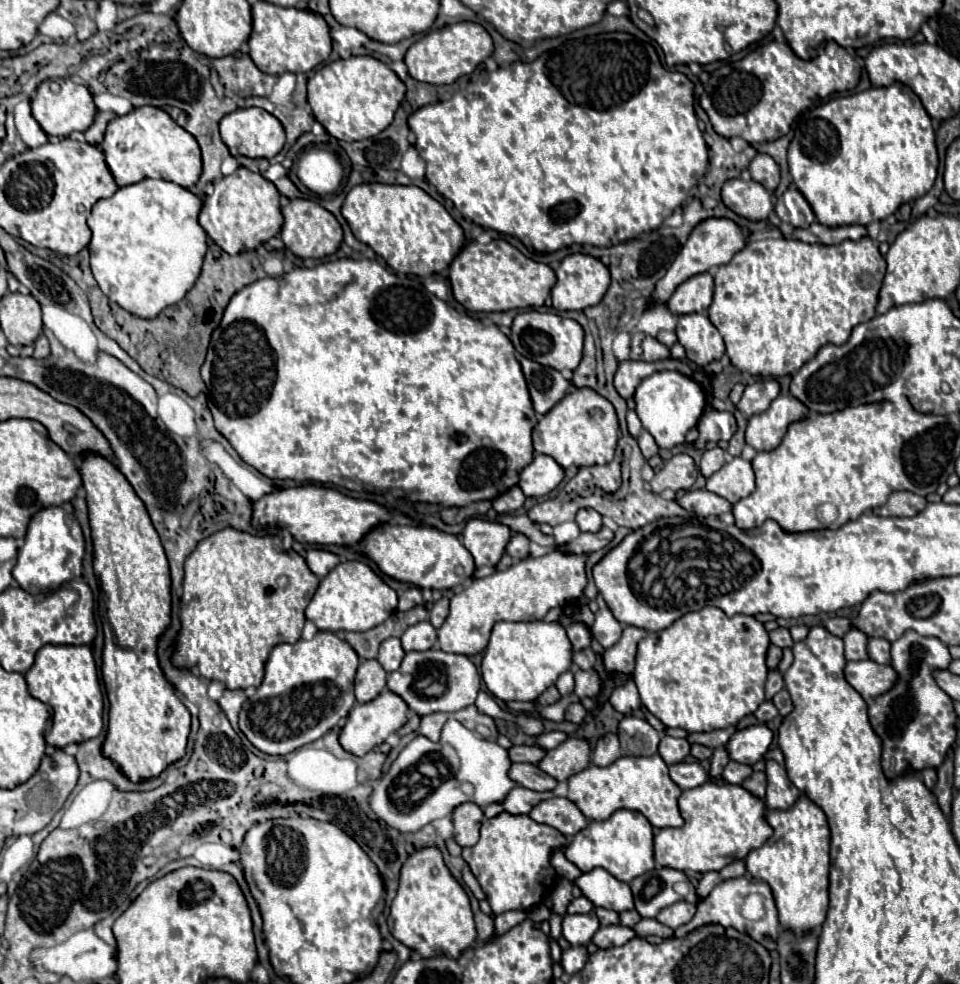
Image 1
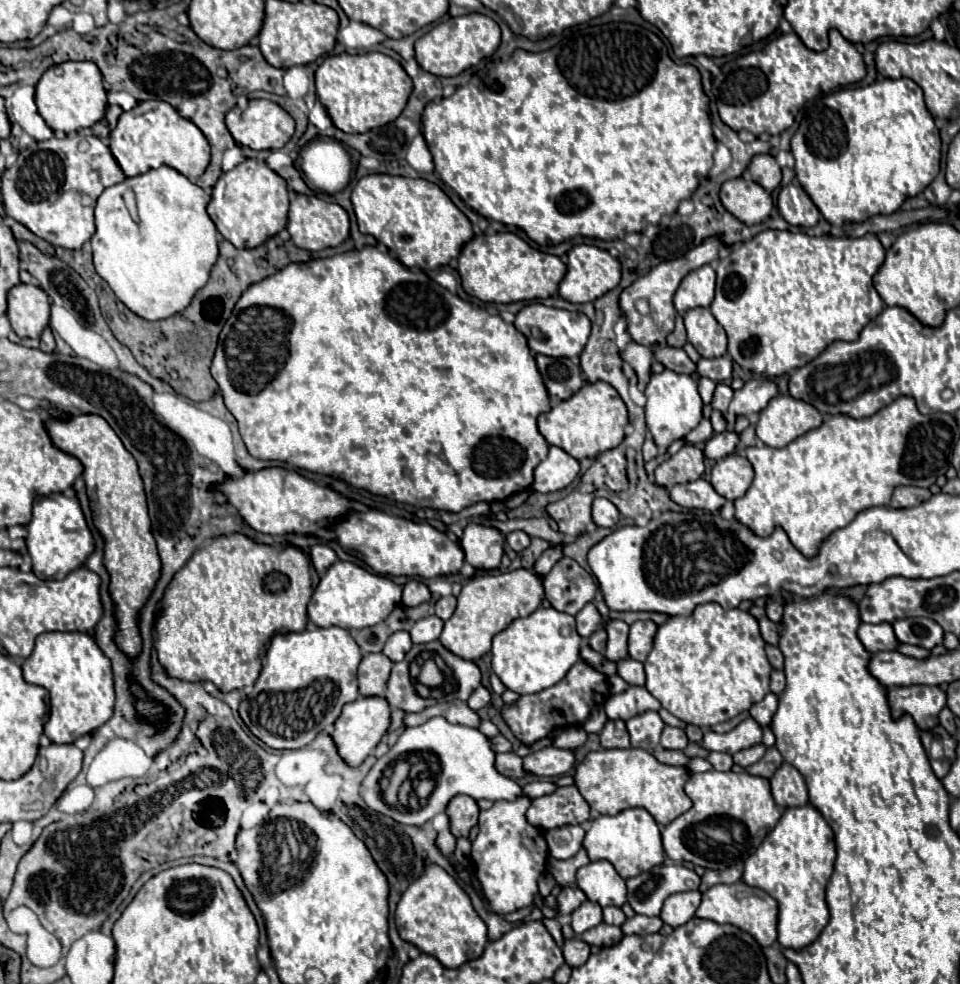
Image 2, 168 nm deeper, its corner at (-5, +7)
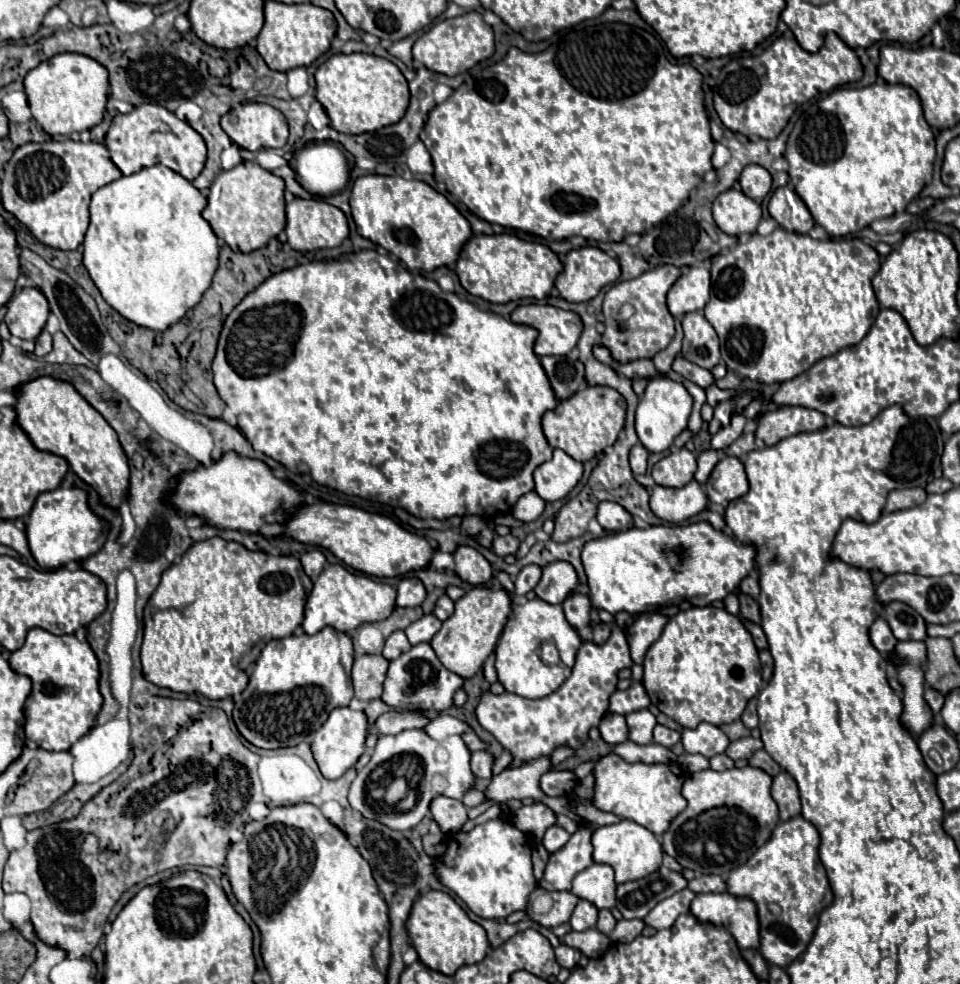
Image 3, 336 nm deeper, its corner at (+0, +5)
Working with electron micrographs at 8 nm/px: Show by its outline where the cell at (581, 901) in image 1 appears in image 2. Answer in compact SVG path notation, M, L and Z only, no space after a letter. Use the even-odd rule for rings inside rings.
M563 888L557 896L557 916L559 914L571 914L585 900L587 900L587 896L579 888Z

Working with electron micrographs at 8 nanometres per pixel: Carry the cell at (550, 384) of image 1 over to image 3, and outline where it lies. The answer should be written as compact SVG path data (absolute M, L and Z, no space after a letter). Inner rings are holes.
M544 356L544 358L540 358L540 362L560 400L570 398L584 382L582 364L578 364L578 362L572 364L572 362L568 362L566 356Z

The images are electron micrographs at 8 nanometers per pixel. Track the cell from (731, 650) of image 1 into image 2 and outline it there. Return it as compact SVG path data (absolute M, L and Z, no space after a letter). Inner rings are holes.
M709 602L697 606L691 616L669 618L665 624L659 626L653 650L645 660L645 674L645 688L661 702L665 710L687 724L711 728L737 716L743 710L749 710L751 704L763 700L763 696L769 692L771 664L765 656L765 640L761 638L757 620L739 608L723 610L715 602Z

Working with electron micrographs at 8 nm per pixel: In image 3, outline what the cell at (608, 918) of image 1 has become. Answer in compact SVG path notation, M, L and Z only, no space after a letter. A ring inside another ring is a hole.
M600 910L600 916L598 916L598 924L596 924L596 928L600 930L600 932L612 932L612 928L616 926L616 920L614 920L614 916L612 916L612 912L610 910Z

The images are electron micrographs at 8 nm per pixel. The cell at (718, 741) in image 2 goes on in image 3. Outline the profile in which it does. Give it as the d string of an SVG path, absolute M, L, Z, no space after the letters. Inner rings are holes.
M700 724L694 730L684 730L682 732L682 744L684 750L690 754L702 754L706 758L712 758L716 754L722 754L730 740L720 732L718 726L714 724Z

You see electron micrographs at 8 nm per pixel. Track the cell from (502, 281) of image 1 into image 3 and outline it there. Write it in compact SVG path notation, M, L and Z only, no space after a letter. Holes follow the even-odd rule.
M476 234L464 244L460 258L456 262L456 274L458 274L462 288L466 292L470 292L472 296L484 298L494 304L506 304L506 302L524 300L524 298L538 298L538 300L546 298L550 294L550 290L554 288L556 276L560 272L562 272L562 262L548 246L542 246L536 242L524 242L512 234L492 234L492 236Z

